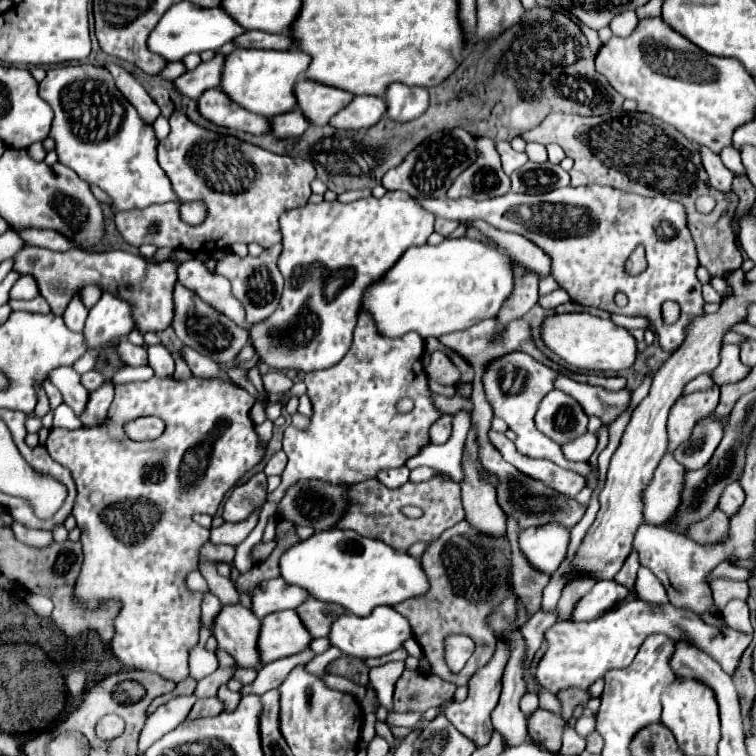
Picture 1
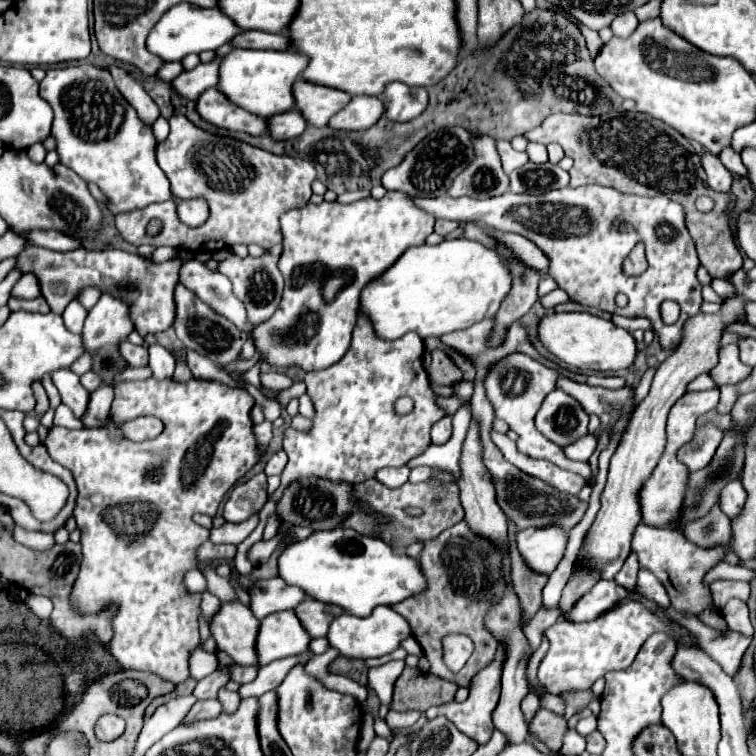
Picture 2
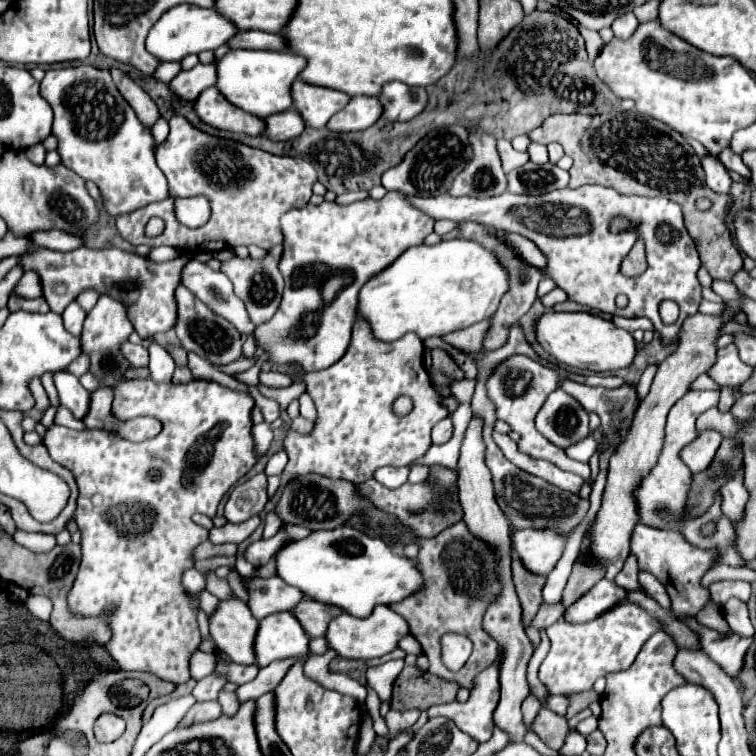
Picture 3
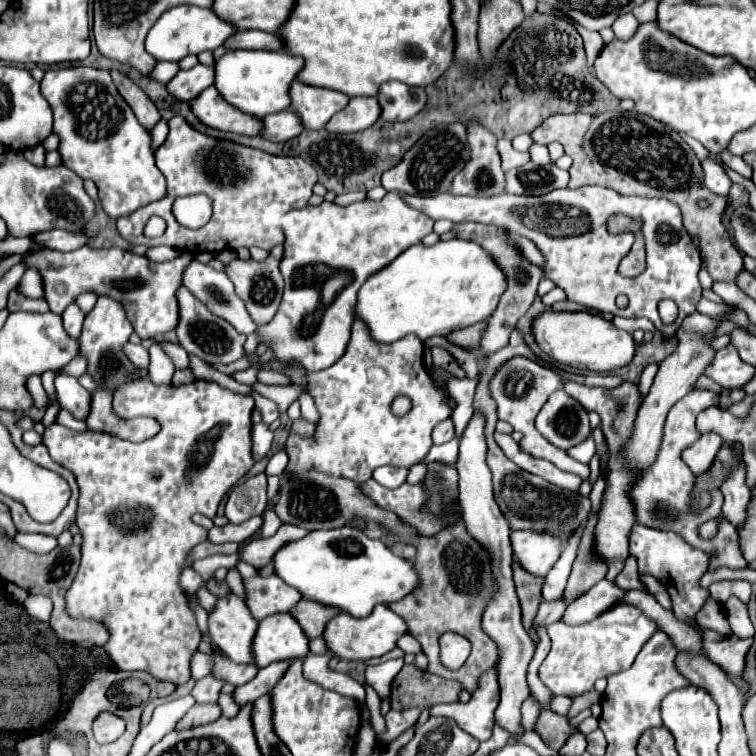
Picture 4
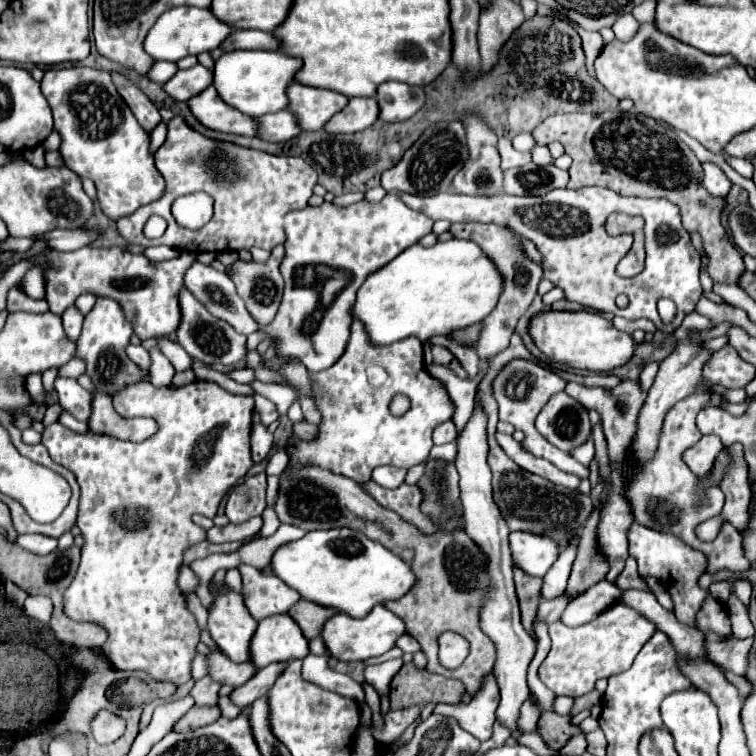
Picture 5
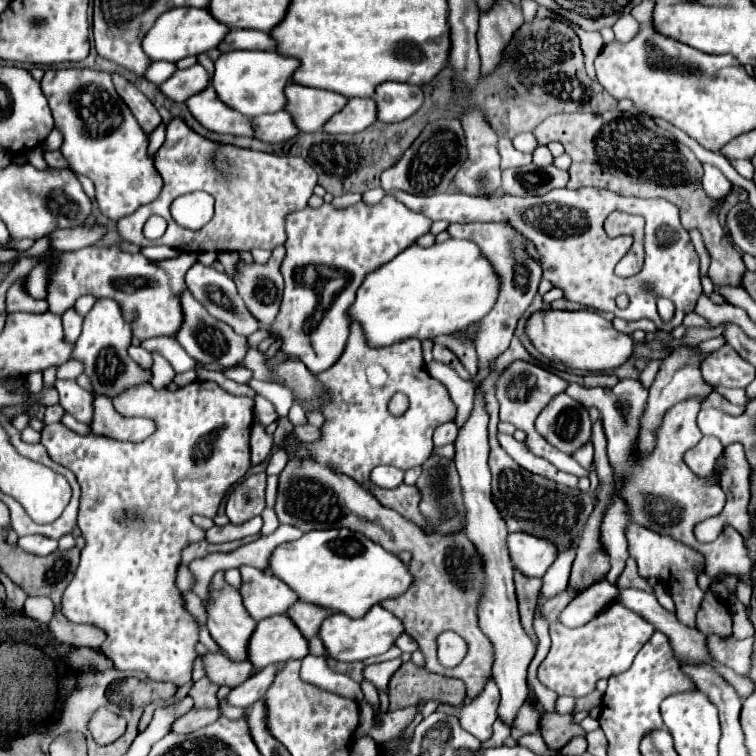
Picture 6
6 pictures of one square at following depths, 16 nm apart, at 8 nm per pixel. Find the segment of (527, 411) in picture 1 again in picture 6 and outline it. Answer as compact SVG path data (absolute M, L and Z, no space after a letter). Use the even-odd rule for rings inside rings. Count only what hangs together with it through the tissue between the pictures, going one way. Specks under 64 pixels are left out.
M514 362L510 368L506 368L498 380L498 392L496 398L500 402L500 420L504 422L512 422L516 428L524 430L526 433L525 444L530 448L530 451L537 456L546 458L558 470L562 472L570 472L574 476L588 476L588 472L576 464L576 460L572 456L562 454L557 448L550 445L544 437L537 433L534 422L536 416L548 406L548 402L558 396L560 392L564 392L568 386L566 380L562 380L560 376L536 366L536 364L528 364L528 362Z

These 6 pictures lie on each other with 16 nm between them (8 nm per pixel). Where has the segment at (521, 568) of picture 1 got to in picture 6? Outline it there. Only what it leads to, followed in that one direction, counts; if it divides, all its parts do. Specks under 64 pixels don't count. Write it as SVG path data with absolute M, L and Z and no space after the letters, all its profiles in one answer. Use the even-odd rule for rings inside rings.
M514 572L514 584L516 584L516 598L518 598L518 610L520 610L520 622L530 640L536 644L538 638L532 628L534 620L534 608L536 608L536 596L542 588L542 578L526 578L520 576L520 572Z

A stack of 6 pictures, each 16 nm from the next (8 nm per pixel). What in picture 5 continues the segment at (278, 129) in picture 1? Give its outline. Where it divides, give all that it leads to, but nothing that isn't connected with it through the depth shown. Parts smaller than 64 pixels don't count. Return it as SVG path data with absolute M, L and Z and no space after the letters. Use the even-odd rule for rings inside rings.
M280 110L276 114L264 114L260 118L254 118L254 122L258 124L256 136L266 142L286 142L300 134L296 118L288 110Z

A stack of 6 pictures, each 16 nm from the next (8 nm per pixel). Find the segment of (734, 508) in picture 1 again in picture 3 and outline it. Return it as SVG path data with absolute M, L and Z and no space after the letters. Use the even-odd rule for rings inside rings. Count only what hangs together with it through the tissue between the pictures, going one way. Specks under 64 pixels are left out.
M744 466L736 470L736 476L722 486L722 512L732 524L744 518L744 508L748 502L748 488L744 488Z

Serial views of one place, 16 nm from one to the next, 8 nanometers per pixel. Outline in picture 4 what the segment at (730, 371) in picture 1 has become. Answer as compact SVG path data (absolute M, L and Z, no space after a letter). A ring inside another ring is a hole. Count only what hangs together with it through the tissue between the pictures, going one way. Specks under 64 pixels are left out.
M728 344L714 354L712 362L704 370L704 376L722 388L744 388L744 384L754 376L754 366L740 360L736 348Z

